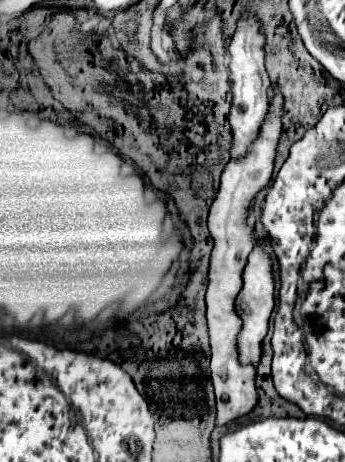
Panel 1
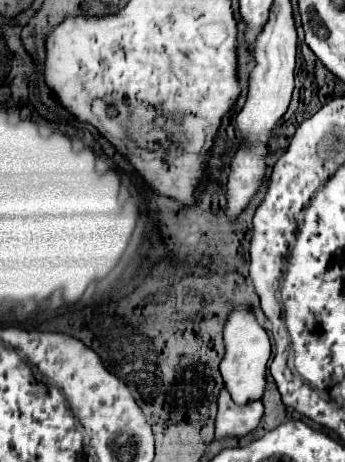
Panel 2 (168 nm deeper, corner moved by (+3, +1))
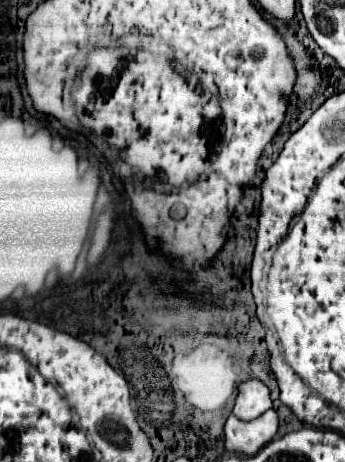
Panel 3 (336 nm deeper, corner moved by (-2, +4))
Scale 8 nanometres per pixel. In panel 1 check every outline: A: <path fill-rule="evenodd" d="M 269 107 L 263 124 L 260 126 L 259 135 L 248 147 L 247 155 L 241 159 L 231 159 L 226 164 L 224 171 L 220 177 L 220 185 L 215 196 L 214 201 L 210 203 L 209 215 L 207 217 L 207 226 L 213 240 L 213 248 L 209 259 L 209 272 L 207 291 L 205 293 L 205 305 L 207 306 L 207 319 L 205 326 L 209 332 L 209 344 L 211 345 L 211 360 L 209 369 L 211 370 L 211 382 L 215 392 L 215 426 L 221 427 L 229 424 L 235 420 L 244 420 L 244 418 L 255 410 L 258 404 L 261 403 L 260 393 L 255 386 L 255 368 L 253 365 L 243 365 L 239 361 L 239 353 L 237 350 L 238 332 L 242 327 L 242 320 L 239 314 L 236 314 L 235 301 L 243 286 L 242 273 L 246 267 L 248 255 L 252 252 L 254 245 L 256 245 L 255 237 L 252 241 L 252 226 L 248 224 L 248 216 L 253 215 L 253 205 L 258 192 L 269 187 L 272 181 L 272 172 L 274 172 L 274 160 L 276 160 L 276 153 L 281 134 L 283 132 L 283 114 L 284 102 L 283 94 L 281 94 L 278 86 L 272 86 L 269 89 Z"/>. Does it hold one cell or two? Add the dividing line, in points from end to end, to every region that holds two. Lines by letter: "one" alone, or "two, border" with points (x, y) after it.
A: one

